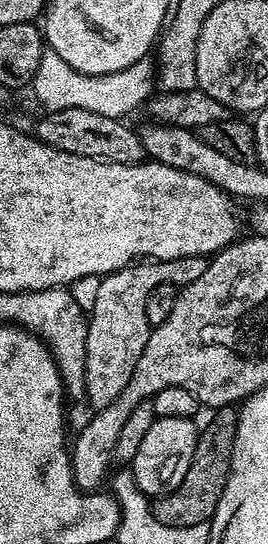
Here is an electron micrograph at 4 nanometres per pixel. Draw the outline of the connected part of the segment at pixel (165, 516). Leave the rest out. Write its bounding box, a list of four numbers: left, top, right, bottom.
[152,405,238,527]

